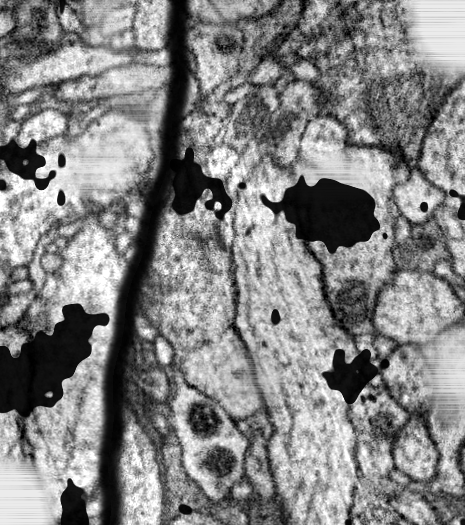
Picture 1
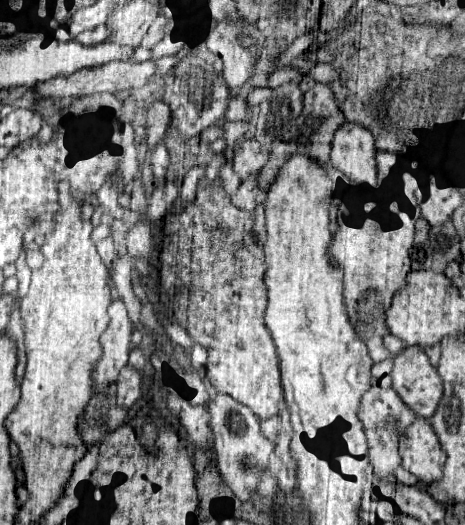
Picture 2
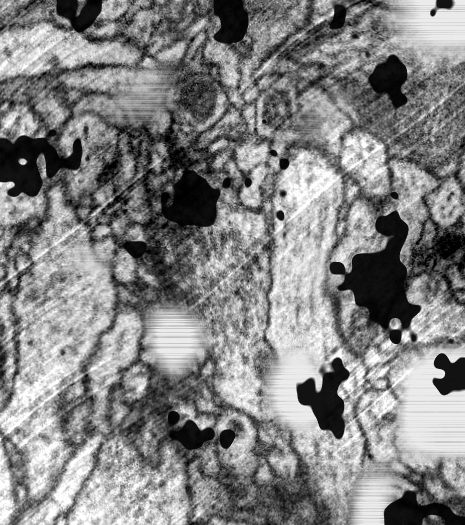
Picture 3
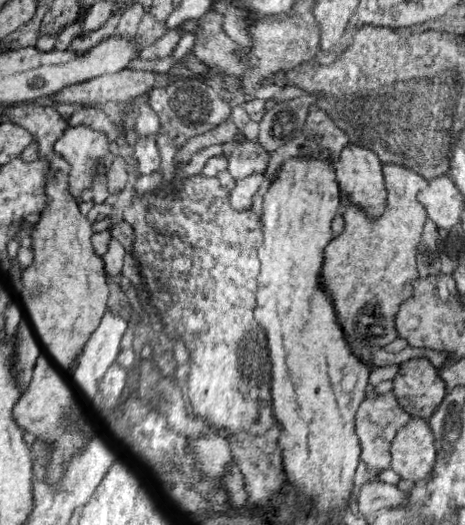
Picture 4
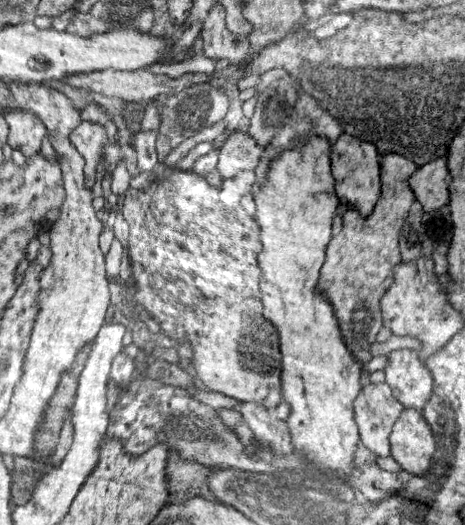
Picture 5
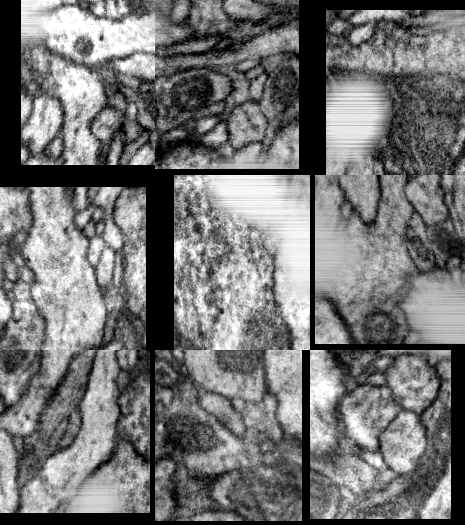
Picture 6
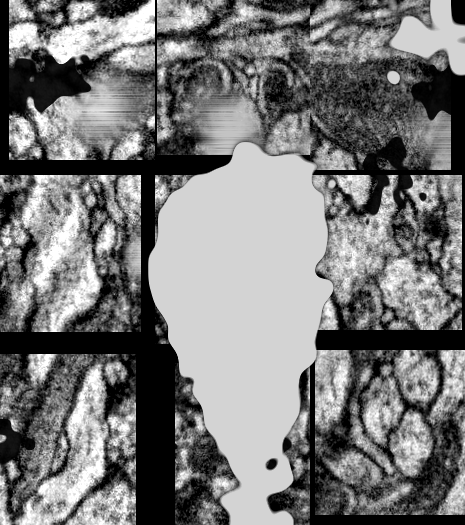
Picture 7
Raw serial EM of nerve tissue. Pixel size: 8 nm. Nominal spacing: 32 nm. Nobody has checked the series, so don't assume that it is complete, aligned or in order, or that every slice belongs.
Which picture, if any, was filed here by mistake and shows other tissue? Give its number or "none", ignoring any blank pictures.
none

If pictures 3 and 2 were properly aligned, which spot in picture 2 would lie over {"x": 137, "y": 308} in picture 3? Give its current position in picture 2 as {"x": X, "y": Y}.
{"x": 125, "y": 310}

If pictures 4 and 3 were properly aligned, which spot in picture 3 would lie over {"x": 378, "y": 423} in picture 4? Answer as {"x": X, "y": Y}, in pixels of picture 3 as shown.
{"x": 379, "y": 416}

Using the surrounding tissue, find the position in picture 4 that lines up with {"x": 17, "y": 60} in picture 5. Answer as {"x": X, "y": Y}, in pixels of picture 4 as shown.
{"x": 15, "y": 82}

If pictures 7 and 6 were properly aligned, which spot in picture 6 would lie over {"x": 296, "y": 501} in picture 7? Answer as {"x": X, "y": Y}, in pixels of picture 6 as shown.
{"x": 271, "y": 480}

